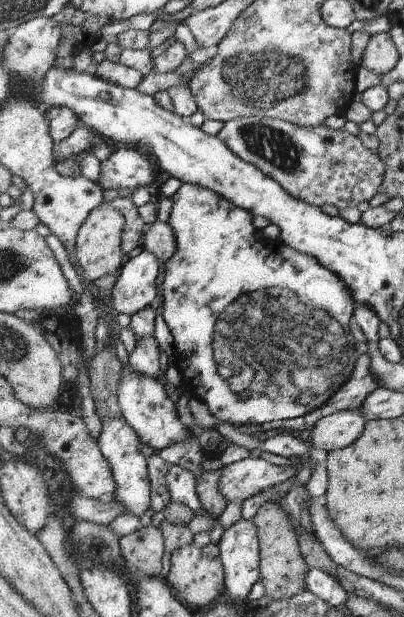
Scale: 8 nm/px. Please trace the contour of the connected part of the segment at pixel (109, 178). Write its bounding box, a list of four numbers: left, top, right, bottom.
[99,148,155,192]

